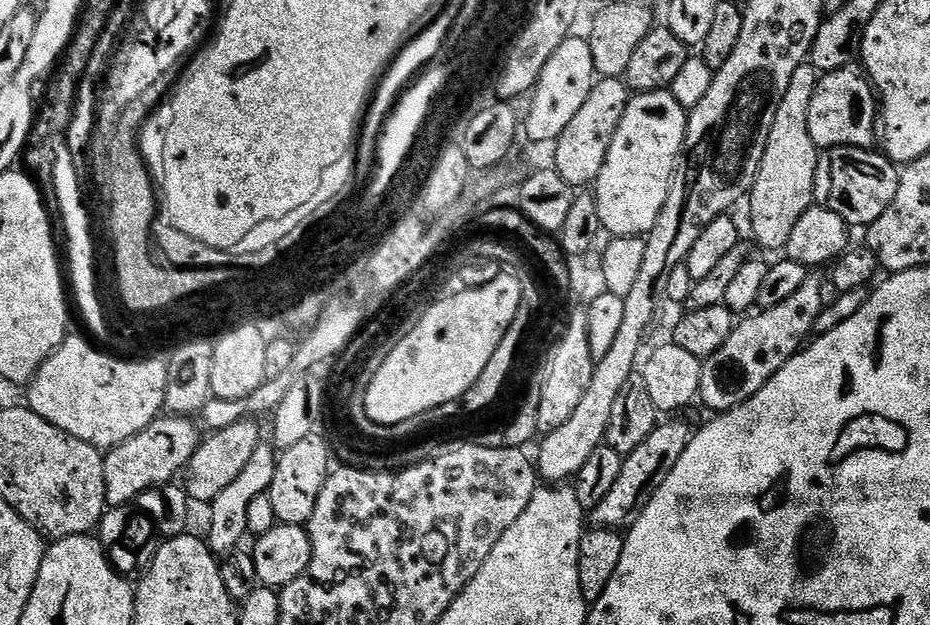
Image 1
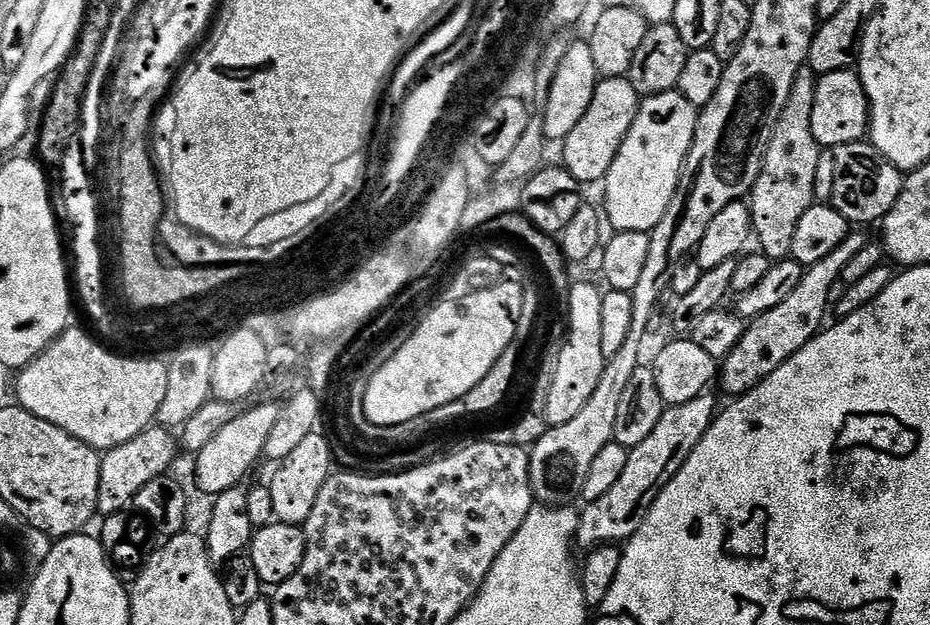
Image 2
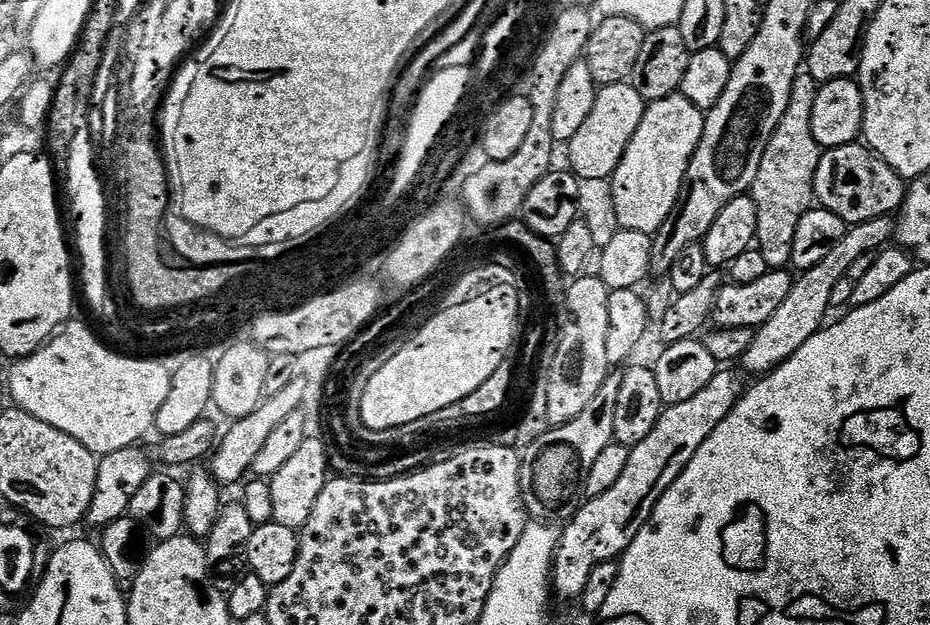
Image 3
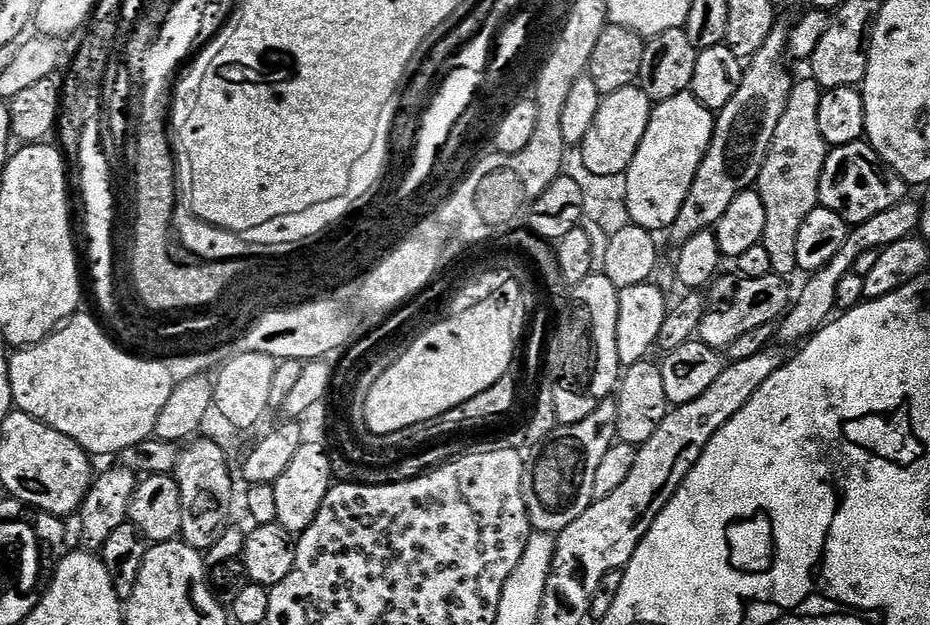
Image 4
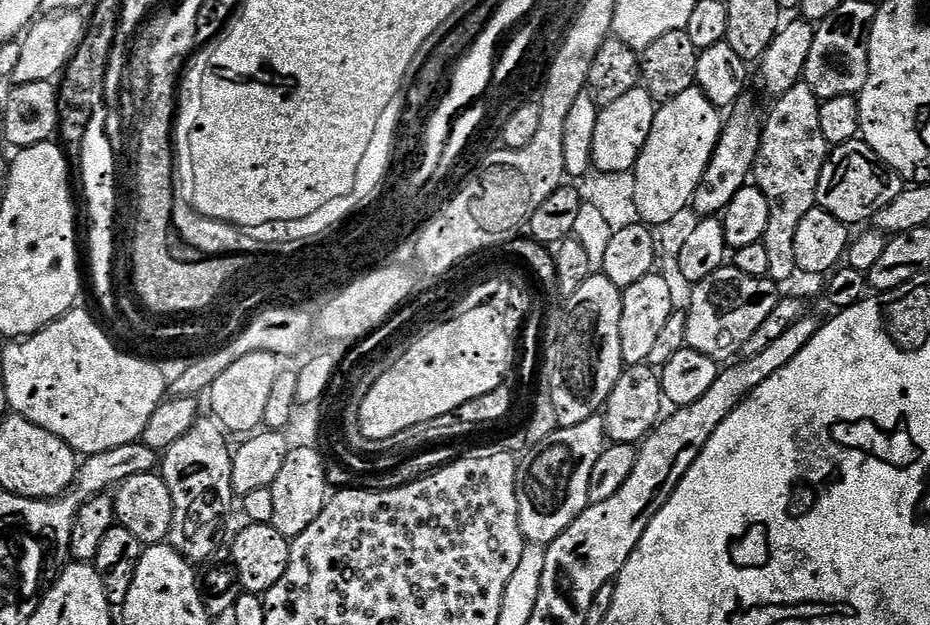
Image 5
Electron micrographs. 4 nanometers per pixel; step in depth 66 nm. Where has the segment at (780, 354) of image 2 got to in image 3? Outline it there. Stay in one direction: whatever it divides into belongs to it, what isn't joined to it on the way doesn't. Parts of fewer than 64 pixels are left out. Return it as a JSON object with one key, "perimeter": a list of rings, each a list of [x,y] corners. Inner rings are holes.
{"perimeter":[[[879,216],[861,224],[851,225],[845,231],[842,242],[838,242],[838,246],[830,250],[825,260],[818,262],[818,266],[803,269],[793,279],[790,294],[786,294],[786,302],[782,302],[782,306],[778,306],[778,310],[770,314],[767,322],[755,329],[750,350],[746,350],[742,358],[742,365],[744,364],[745,368],[743,371],[753,372],[756,378],[763,377],[774,371],[779,364],[786,363],[799,348],[806,346],[806,342],[810,342],[810,338],[814,338],[814,334],[821,331],[829,319],[827,316],[831,309],[830,294],[833,293],[834,286],[847,277],[850,266],[854,266],[856,259],[862,258],[862,254],[876,252],[885,247],[893,236],[892,216]]]}

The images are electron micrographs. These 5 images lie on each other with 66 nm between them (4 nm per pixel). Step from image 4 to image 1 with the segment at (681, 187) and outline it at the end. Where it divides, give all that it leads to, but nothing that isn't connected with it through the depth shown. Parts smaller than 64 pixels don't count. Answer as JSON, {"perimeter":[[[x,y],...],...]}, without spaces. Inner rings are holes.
{"perimeter":[[[671,91],[642,92],[629,99],[626,114],[618,124],[618,130],[614,132],[614,142],[610,144],[606,162],[594,185],[601,229],[605,233],[609,232],[607,234],[609,237],[647,237],[648,233],[654,230],[658,214],[662,214],[662,206],[666,202],[678,165],[681,163],[687,133],[688,112],[672,97]]]}

